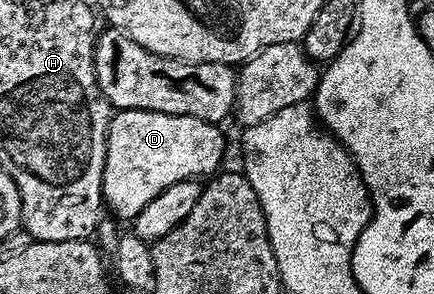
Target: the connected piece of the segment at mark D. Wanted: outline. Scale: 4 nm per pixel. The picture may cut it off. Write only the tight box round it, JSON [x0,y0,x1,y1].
[99,110,225,220]

